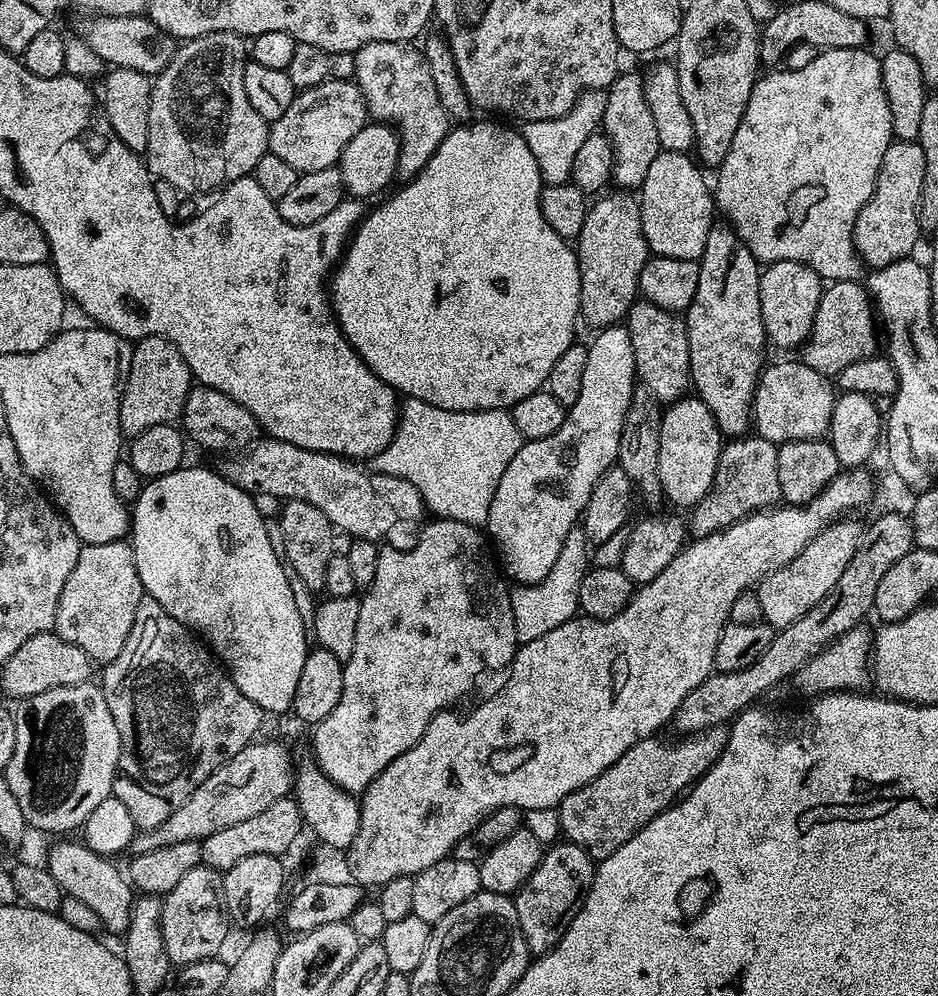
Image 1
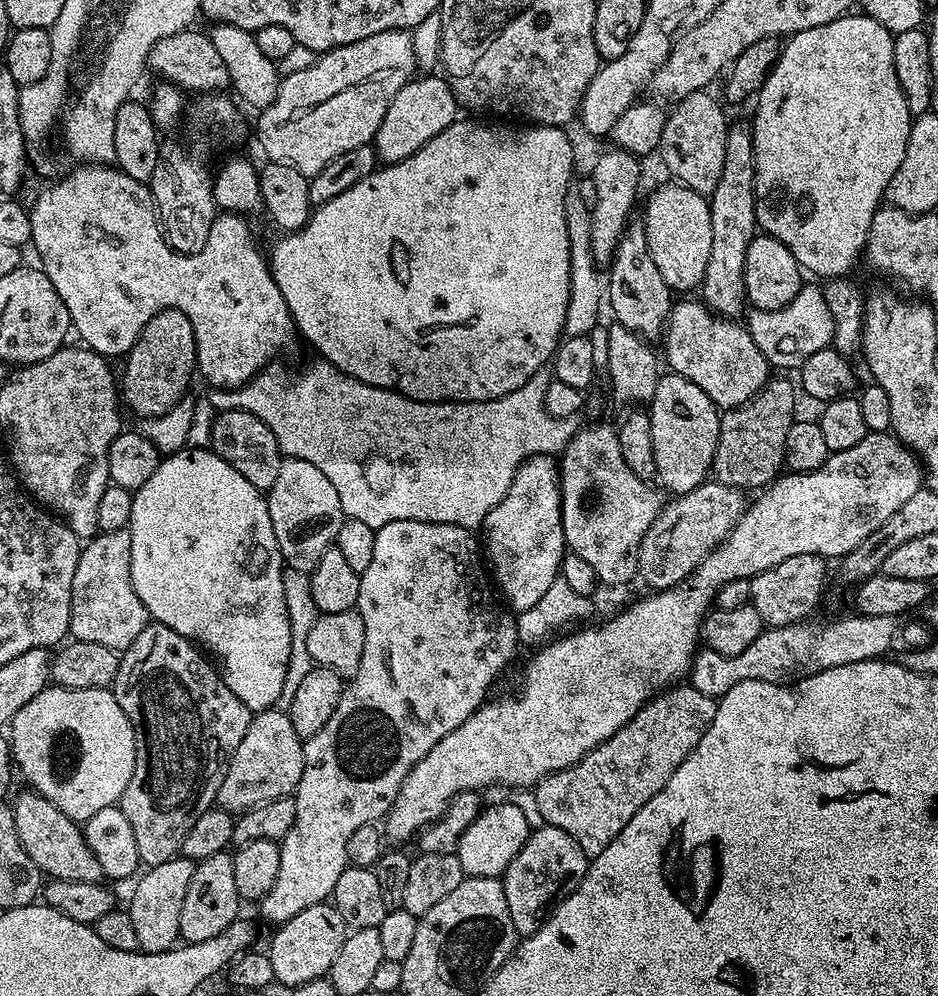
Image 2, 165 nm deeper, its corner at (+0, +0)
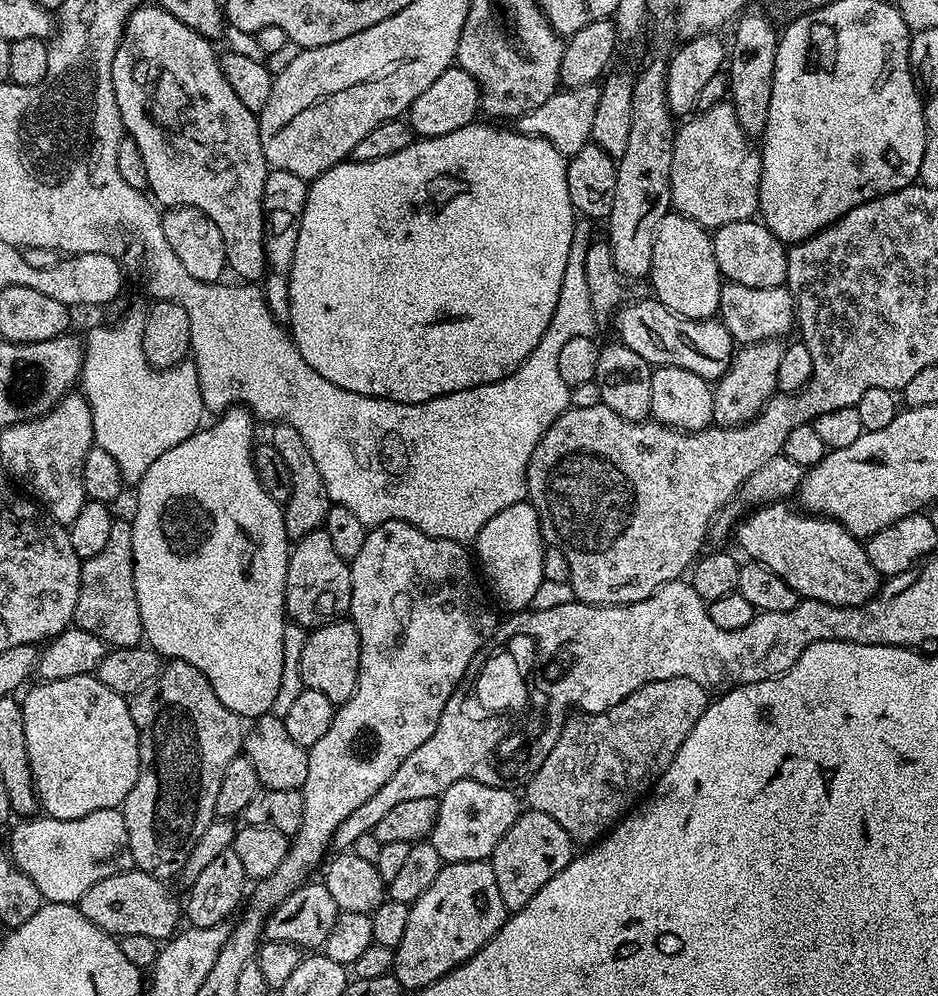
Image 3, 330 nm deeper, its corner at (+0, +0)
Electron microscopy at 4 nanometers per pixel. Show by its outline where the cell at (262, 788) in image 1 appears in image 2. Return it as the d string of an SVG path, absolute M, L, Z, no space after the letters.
M274 707L266 708L253 715L242 742L228 761L216 804L225 812L239 814L283 796L292 796L302 778L303 769L304 740L294 730L288 713L278 712Z

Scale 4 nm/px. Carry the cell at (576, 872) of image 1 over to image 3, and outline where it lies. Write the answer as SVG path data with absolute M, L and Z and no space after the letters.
M531 810L521 811L519 818L502 834L502 842L492 852L490 863L498 882L498 894L502 894L505 909L515 910L526 906L554 874L566 870L574 855L574 841L550 814Z

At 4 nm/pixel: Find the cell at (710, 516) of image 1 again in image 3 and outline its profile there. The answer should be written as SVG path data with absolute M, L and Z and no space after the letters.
M783 339L763 340L745 344L735 349L732 365L715 381L712 390L712 424L735 428L753 420L768 405L768 399L778 392L778 366L782 366L782 354L786 347Z

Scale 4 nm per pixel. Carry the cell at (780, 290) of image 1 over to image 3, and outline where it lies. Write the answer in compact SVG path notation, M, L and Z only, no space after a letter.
M759 219L730 222L726 226L715 229L711 237L714 258L718 262L718 270L725 281L759 288L783 288L787 285L788 248L784 241L778 239Z

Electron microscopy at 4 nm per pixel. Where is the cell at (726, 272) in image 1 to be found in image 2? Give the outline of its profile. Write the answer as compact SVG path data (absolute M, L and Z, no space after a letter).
M747 119L729 123L726 134L726 159L722 162L722 178L707 197L710 210L710 262L702 285L703 303L724 318L736 318L746 308L744 267L746 250L758 234L756 223L756 171L754 170L754 138Z

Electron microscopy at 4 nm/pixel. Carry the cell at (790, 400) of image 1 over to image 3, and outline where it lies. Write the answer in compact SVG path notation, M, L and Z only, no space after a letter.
M655 298L634 300L625 303L615 313L619 343L634 350L635 354L640 354L651 366L678 366L709 382L715 382L722 374L726 374L726 370L732 365L734 341L730 330L726 330L719 318L691 320L674 314Z

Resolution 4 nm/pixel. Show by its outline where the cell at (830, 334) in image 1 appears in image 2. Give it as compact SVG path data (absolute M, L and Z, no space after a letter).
M816 282L805 283L802 290L798 292L798 298L794 298L794 302L790 302L782 308L782 310L752 310L747 313L746 327L750 338L754 338L754 346L758 346L758 350L762 350L762 354L768 359L769 365L773 369L776 368L792 368L799 370L812 354L818 354L818 350L829 347L833 343L832 335L836 329L836 324L832 321L830 314L830 306L826 306L826 298L824 297L824 289Z

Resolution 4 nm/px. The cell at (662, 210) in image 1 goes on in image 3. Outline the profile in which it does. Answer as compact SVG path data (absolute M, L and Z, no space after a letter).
M670 210L654 234L654 258L650 281L655 299L662 301L674 314L691 320L710 320L720 310L722 277L714 258L714 246L709 229Z

